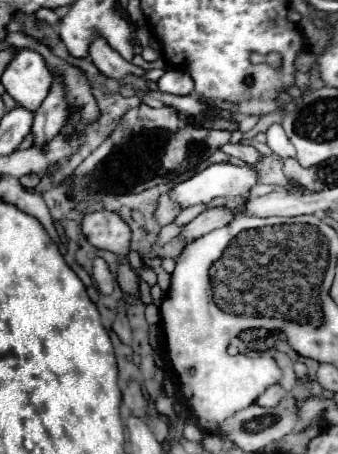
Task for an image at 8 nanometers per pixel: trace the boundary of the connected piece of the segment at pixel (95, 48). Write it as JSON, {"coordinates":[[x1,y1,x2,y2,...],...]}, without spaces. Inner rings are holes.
{"coordinates":[[98,37,92,41,90,45,90,51,88,51,92,63,108,77,114,77,114,79,122,79,126,73,132,73,135,75,144,75,145,71,133,65,131,62,124,61,120,57,118,51,114,51,108,41,104,37]]}

